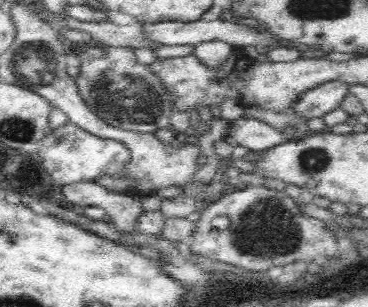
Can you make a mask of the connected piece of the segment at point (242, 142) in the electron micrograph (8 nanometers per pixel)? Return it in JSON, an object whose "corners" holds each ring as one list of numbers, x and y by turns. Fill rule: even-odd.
{"corners":[[244,117,231,123,229,136,234,137,240,147,248,147,250,151,266,151,286,140,283,133,275,127,257,119]]}

